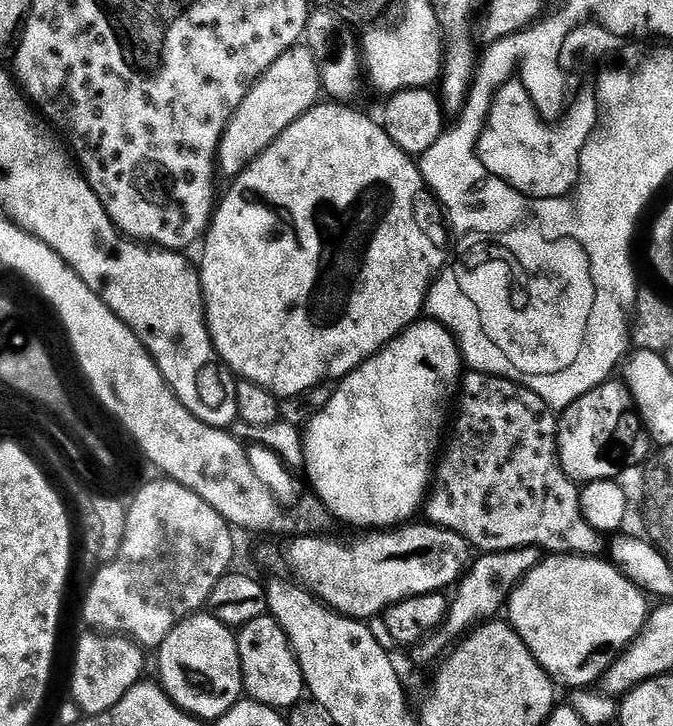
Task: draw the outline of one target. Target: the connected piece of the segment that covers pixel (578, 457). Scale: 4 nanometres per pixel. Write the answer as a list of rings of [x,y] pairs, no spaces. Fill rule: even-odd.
[[[599,383],[596,389],[582,394],[558,416],[556,451],[560,455],[560,466],[569,478],[581,485],[591,484],[594,480],[615,481],[629,461],[640,462],[649,455],[650,440],[637,402],[624,384],[612,383]]]

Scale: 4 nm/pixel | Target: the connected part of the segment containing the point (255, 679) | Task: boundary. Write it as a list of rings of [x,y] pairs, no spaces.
[[[270,614],[256,616],[235,633],[240,659],[240,678],[247,699],[257,700],[262,706],[277,710],[291,710],[305,695],[305,673],[298,666],[288,636]]]

